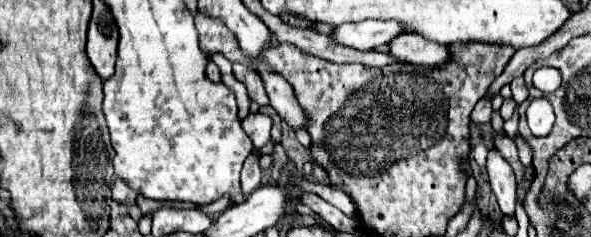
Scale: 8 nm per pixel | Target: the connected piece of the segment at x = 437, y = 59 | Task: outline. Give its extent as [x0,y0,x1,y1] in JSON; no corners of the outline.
[389,34,447,66]

